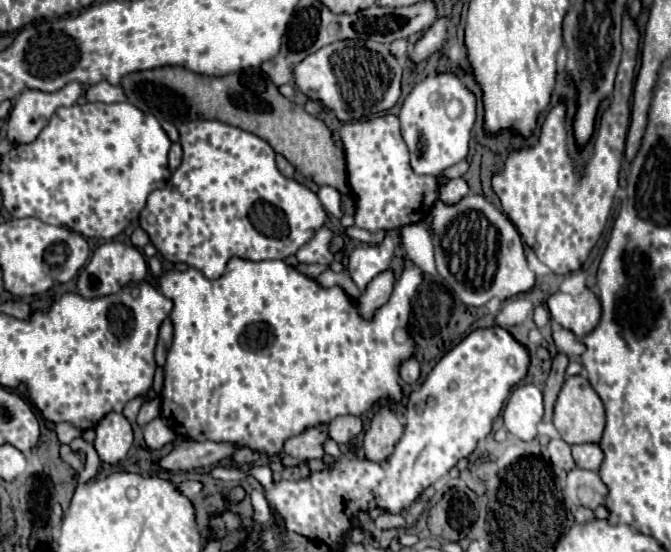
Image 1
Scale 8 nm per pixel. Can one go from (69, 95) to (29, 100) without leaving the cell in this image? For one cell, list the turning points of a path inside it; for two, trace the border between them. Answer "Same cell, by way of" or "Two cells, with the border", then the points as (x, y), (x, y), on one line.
Same cell, by way of (70, 100), (57, 97), (37, 95)

